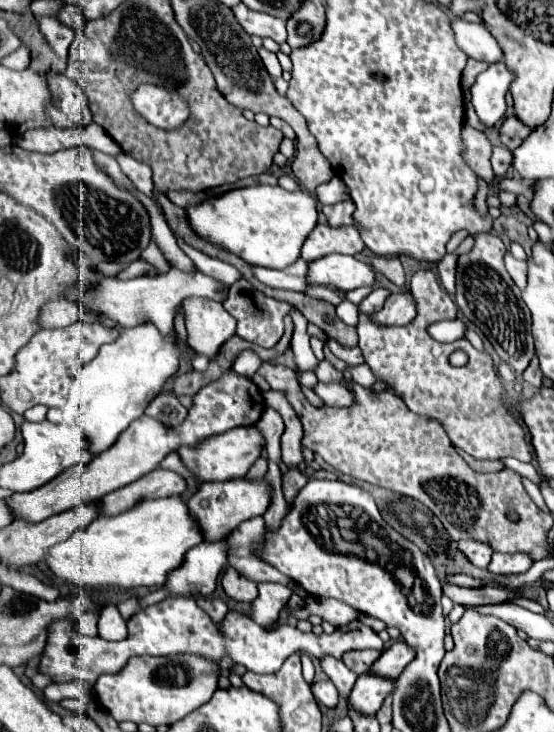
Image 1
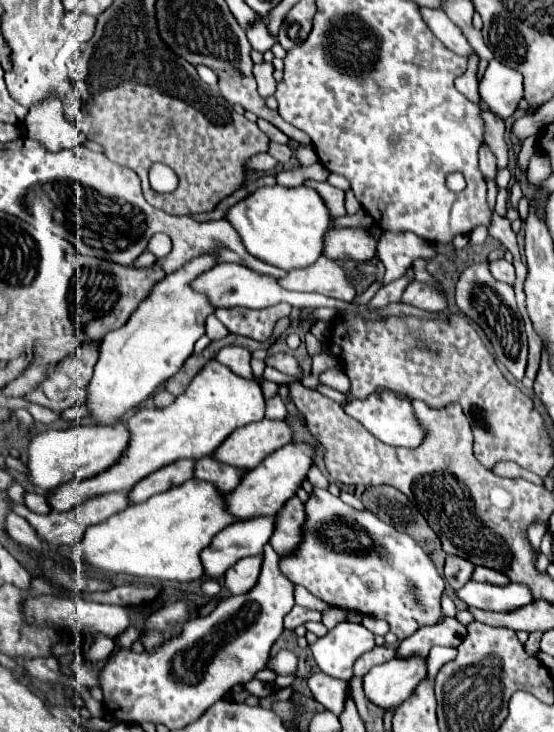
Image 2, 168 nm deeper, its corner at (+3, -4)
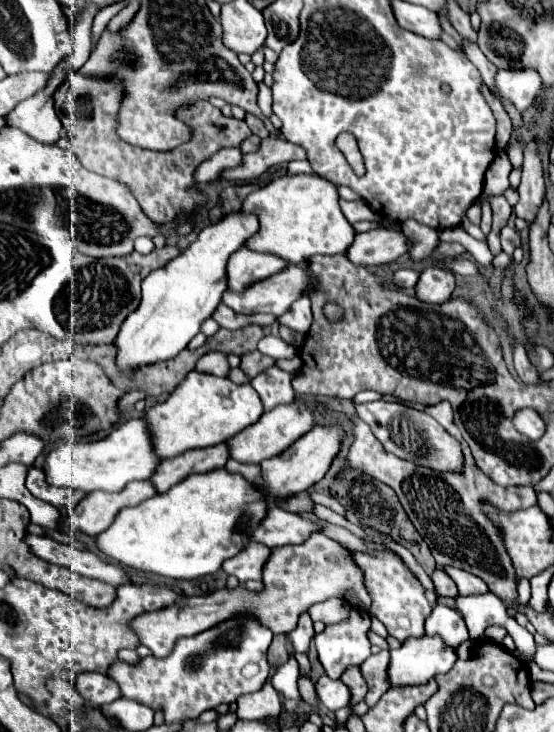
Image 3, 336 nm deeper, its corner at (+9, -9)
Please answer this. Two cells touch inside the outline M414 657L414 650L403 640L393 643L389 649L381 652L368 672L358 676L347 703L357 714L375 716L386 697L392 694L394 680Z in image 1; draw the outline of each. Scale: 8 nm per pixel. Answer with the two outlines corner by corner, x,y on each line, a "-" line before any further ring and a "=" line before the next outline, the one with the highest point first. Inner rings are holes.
399,639
389,649
381,652
378,660
372,664
368,672
378,674
386,679
396,680
414,657
414,650
407,646
406,642
=
365,672
358,676
355,686
347,697
347,703
357,714
375,716
386,697
392,694
393,689
394,680

